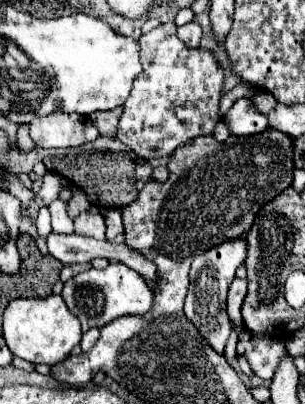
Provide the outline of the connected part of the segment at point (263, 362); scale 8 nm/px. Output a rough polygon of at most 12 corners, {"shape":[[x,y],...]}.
{"shape":[[244,331],[238,353],[270,381],[288,355],[282,339]]}

